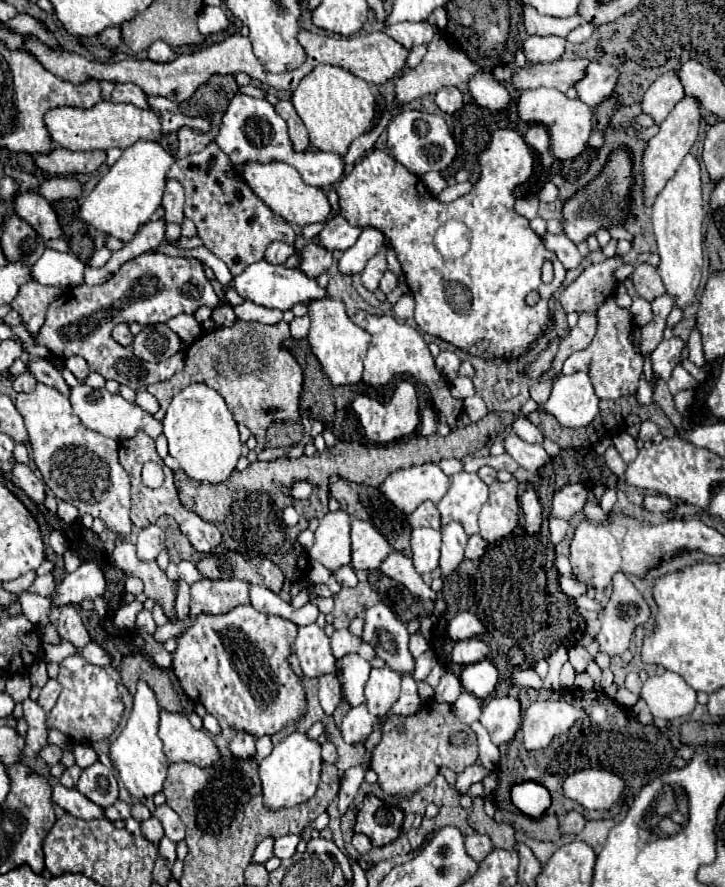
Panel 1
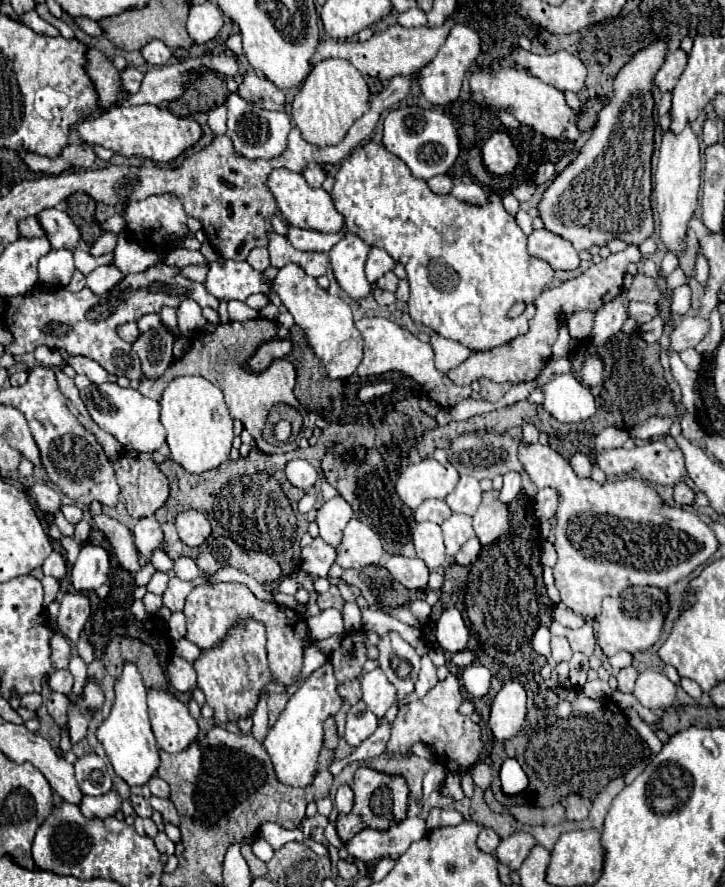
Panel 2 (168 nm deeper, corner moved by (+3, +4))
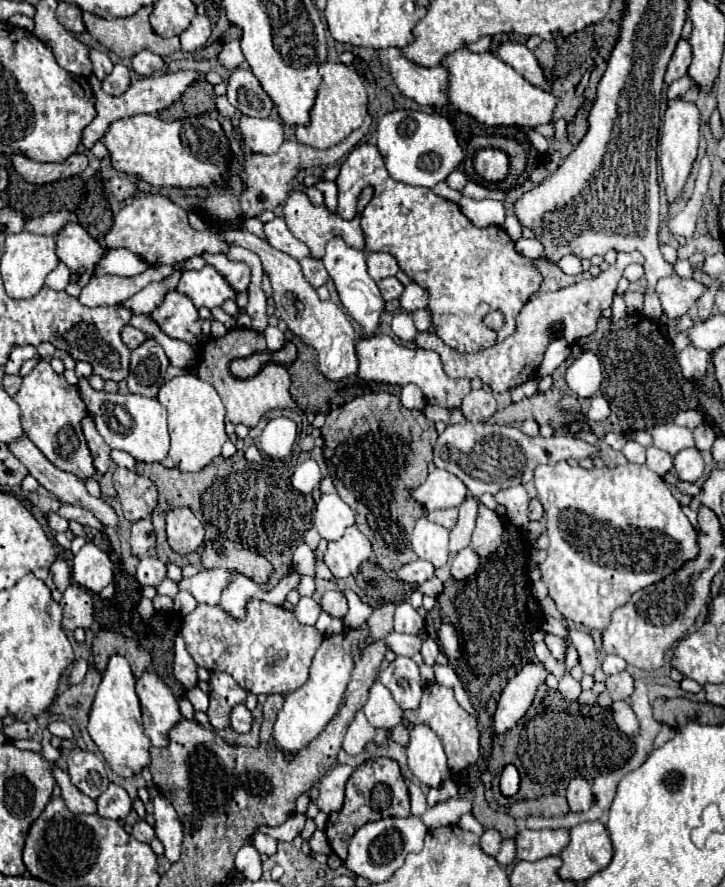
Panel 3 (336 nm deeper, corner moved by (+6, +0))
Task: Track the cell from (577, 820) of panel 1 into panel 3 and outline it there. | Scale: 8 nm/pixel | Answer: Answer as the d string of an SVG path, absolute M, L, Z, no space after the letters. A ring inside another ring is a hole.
M573 778L567 786L567 802L569 808L573 812L585 812L589 810L591 802L593 802L593 794L591 794L591 784L585 778Z

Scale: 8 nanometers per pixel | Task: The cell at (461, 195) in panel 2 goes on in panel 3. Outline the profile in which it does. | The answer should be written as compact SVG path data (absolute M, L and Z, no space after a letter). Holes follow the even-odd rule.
M461 198L459 200L461 212L477 226L477 228L489 228L489 226L501 226L505 220L505 208L499 200L471 200Z

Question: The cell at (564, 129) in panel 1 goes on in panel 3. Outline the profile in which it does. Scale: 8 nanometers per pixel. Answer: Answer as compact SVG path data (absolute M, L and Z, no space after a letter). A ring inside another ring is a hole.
M463 48L445 56L441 66L449 76L449 102L457 110L473 116L477 122L485 126L537 126L551 122L557 98L551 92L529 84L521 74L491 52L475 54Z

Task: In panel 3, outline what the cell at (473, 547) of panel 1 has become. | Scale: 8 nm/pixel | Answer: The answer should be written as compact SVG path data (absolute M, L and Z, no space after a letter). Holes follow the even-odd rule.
M463 548L461 552L457 552L457 556L453 558L451 564L451 576L455 580L467 580L469 576L473 576L479 568L479 556L471 550L471 548Z

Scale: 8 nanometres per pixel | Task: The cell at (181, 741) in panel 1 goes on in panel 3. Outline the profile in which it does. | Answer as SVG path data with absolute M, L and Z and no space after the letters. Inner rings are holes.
M143 672L135 682L141 700L143 728L153 746L169 744L169 730L183 718L171 688L153 672Z

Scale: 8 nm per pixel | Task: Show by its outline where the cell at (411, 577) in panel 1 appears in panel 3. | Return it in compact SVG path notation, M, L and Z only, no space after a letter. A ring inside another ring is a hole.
M415 560L415 562L409 562L405 566L401 566L395 576L403 582L409 582L409 584L423 584L425 580L433 578L433 564L429 564L427 560Z

